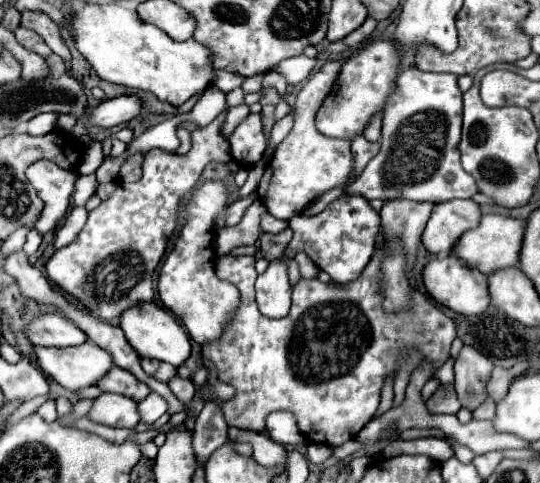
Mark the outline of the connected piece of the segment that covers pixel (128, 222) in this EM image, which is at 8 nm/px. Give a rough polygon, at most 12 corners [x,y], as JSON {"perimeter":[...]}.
{"perimeter":[[225,113],[89,213],[49,279],[91,315],[151,301],[183,197],[232,160]]}

